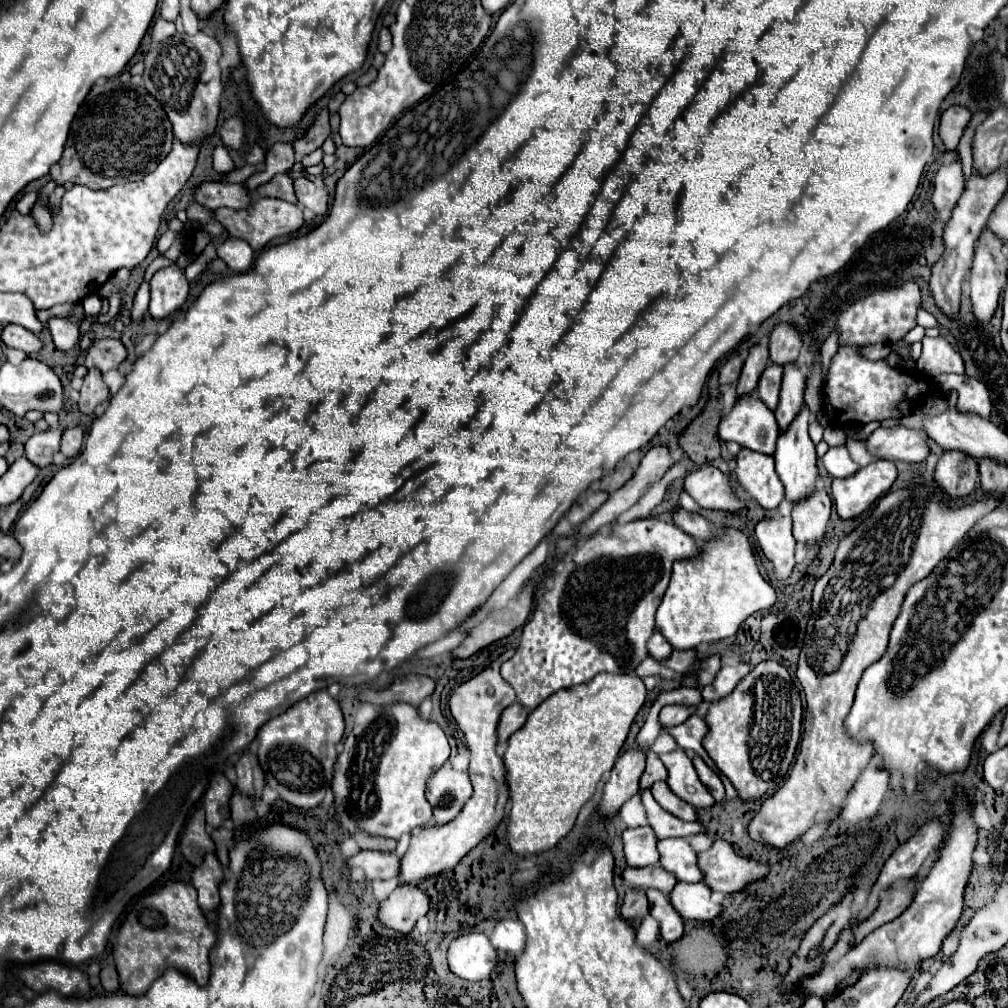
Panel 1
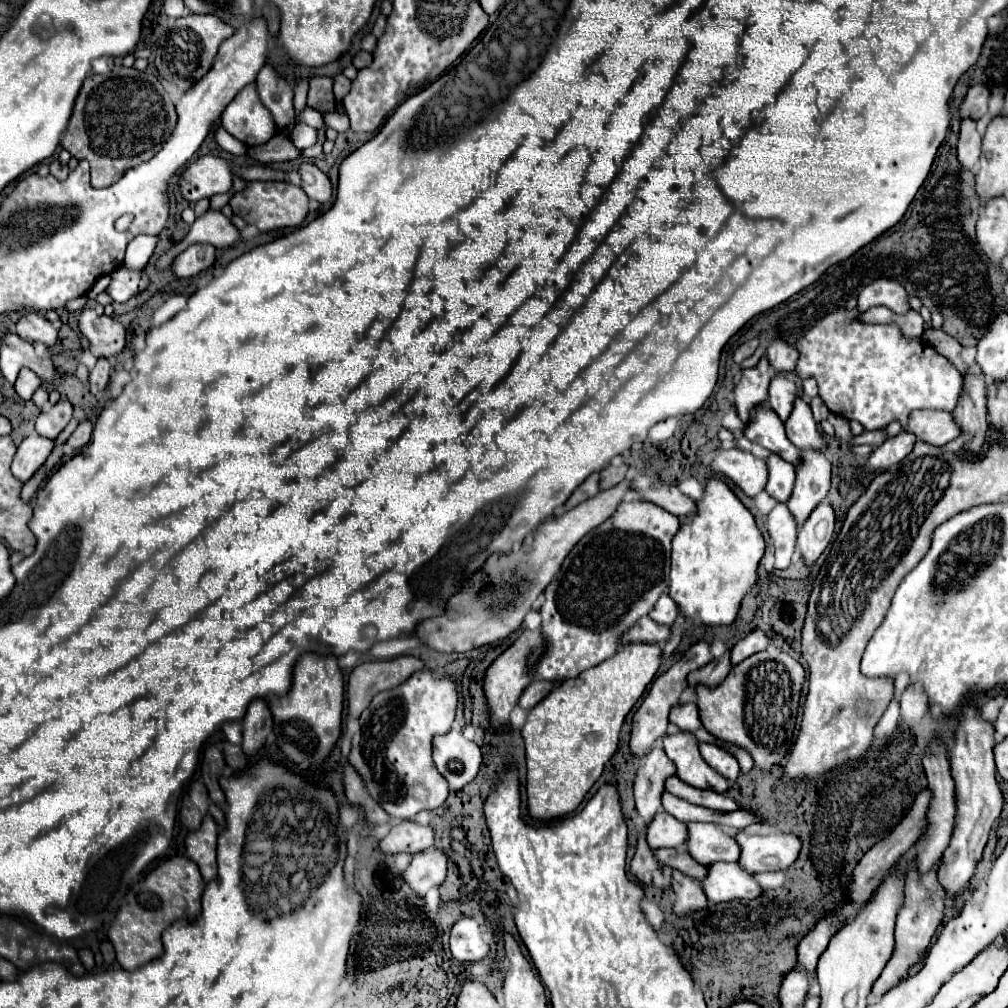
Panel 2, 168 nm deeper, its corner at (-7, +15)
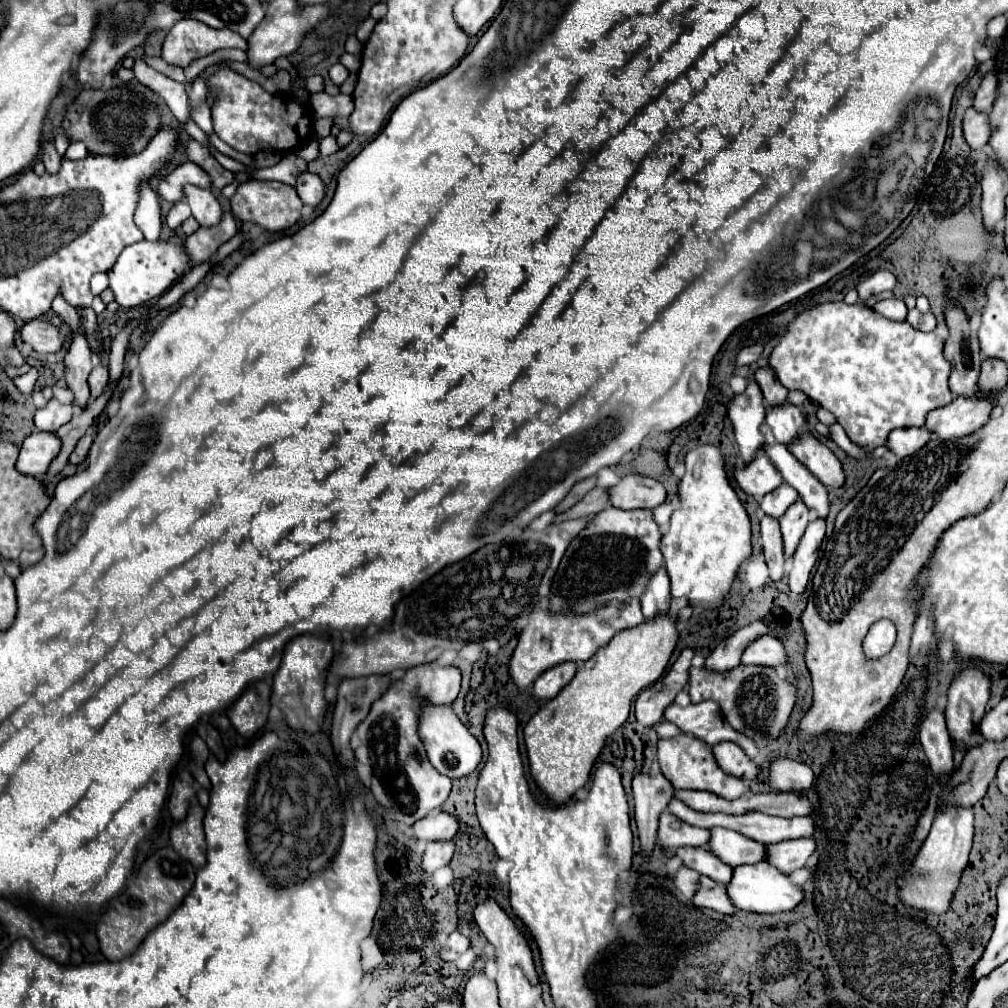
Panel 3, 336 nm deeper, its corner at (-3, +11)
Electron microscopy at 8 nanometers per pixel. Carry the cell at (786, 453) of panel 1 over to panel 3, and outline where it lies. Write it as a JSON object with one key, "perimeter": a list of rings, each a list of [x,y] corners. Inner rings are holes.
{"perimeter":[[[798,497],[778,521],[780,521],[782,537],[784,537],[784,553],[792,555],[796,551],[796,547],[798,547],[800,537],[804,535],[804,529],[808,525],[808,521],[810,521],[810,509]]]}

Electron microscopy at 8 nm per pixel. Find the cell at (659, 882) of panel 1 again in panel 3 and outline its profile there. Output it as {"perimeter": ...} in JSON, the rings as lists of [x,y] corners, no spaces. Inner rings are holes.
{"perimeter":[[[680,847],[674,851],[676,857],[682,859],[682,863],[694,871],[698,871],[700,875],[706,875],[710,879],[714,879],[716,883],[726,883],[730,881],[730,873],[732,867],[718,861],[718,857],[714,857],[710,851],[706,851],[704,847],[692,849],[692,847]]]}

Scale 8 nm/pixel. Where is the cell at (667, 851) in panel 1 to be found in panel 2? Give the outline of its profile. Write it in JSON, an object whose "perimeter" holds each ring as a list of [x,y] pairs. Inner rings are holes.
{"perimeter":[[[688,823],[688,853],[708,865],[716,861],[738,861],[740,849],[738,841],[734,841],[734,835],[724,833],[714,823]]]}

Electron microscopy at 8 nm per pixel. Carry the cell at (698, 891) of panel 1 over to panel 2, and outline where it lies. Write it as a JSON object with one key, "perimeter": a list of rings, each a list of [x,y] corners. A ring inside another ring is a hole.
{"perimeter":[[[738,863],[710,865],[708,877],[702,881],[702,887],[712,903],[722,903],[732,899],[756,899],[764,893],[754,875],[750,875]]]}

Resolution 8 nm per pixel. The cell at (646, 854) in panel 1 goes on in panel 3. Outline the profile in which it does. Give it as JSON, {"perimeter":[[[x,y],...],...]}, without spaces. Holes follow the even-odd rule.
{"perimeter":[[[664,811],[658,821],[658,843],[664,849],[678,849],[678,847],[704,847],[708,843],[708,829],[686,825],[678,821],[672,813]]]}

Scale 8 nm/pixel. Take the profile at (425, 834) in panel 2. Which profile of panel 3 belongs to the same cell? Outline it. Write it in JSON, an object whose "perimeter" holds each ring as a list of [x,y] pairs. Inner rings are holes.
{"perimeter":[[[434,811],[426,815],[422,821],[412,825],[414,837],[420,841],[450,841],[458,831],[458,821],[454,815]]]}

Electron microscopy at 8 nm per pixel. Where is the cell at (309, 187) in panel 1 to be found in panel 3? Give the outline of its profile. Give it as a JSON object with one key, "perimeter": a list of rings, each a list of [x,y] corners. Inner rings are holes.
{"perimeter":[[[304,171],[298,181],[296,181],[296,191],[300,195],[300,199],[304,201],[304,205],[312,205],[316,207],[322,199],[324,199],[324,183],[318,175]]]}

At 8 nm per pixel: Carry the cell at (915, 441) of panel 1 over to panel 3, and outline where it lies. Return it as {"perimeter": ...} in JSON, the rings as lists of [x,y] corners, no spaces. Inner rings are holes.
{"perimeter":[[[956,397],[950,405],[930,411],[924,427],[942,441],[958,439],[974,433],[980,425],[984,425],[990,417],[990,411],[990,397]]]}

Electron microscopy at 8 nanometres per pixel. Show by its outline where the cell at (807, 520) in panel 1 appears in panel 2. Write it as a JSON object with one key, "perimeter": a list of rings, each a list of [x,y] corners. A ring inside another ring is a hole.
{"perimeter":[[[822,501],[808,521],[798,531],[798,551],[804,559],[804,565],[810,567],[826,549],[834,533],[834,511],[828,501]]]}

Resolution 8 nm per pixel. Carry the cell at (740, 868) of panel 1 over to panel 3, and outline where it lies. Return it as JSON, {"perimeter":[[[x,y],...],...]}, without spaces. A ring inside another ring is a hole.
{"perimeter":[[[788,839],[774,845],[766,845],[766,863],[776,867],[780,873],[792,873],[806,865],[814,853],[814,839]]]}

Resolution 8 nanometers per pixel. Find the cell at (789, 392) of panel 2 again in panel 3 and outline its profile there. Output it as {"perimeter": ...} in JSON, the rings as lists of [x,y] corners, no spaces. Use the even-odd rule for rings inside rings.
{"perimeter":[[[792,403],[770,407],[766,413],[766,423],[770,425],[776,441],[784,445],[788,445],[788,441],[792,441],[802,429],[806,429],[806,419],[802,411]]]}

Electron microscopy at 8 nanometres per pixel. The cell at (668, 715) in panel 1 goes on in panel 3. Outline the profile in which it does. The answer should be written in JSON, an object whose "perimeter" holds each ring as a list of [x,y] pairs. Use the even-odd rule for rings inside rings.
{"perimeter":[[[760,621],[756,623],[750,623],[742,629],[738,629],[732,637],[724,639],[706,659],[704,667],[710,669],[710,671],[716,671],[716,673],[724,673],[724,671],[730,671],[734,669],[738,663],[740,663],[740,655],[742,655],[742,649],[758,635],[762,633],[770,633],[768,627]]]}

